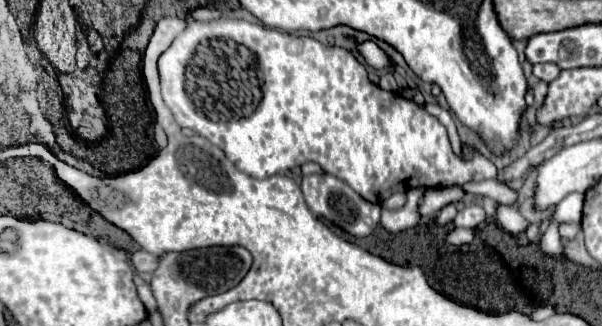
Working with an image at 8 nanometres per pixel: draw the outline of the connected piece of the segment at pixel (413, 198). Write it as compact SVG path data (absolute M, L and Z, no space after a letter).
M413 188L407 192L407 204L399 210L387 210L381 212L381 226L389 232L401 232L407 228L417 226L419 212L417 212L417 200L423 196L423 188Z

